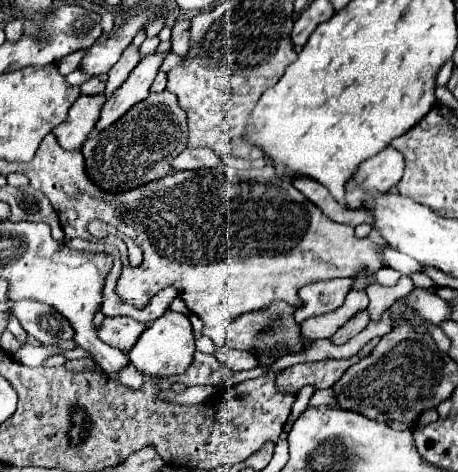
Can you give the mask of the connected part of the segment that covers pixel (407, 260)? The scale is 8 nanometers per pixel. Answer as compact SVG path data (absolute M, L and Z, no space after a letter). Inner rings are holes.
M388 244L382 246L382 250L378 250L378 252L380 252L382 262L386 266L392 266L392 268L400 270L402 274L412 274L412 272L418 272L420 270L420 264L414 258L410 258L410 256L402 254L402 252L394 250L394 248L390 248Z

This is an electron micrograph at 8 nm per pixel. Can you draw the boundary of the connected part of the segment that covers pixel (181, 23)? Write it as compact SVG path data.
M190 18L178 20L172 28L172 52L182 54L190 50Z

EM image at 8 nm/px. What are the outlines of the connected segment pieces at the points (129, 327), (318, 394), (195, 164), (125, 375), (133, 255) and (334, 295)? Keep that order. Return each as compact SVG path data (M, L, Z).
M106 316L104 322L96 328L96 334L102 342L114 346L114 348L132 348L138 336L146 330L146 324L134 320L134 318L110 318Z
M314 390L312 398L310 398L310 406L322 406L322 404L332 404L334 406L332 390Z
M186 148L180 156L172 160L174 170L200 170L220 166L220 156L210 148Z
M131 362L118 373L108 374L108 377L115 382L134 388L135 390L140 389L144 384L144 377Z
M122 235L121 239L125 242L128 251L128 260L131 266L137 267L143 261L143 252L139 246L128 236Z
M334 278L334 280L322 280L304 286L298 292L300 306L294 312L296 322L332 312L334 308L342 306L346 294L350 292L350 284L352 284L350 278Z

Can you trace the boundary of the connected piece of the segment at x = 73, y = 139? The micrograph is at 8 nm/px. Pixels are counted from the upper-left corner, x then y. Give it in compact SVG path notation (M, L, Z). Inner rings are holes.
M80 94L68 112L68 118L54 128L58 144L66 150L80 150L82 144L88 140L90 132L94 130L104 102L106 98L102 94Z

